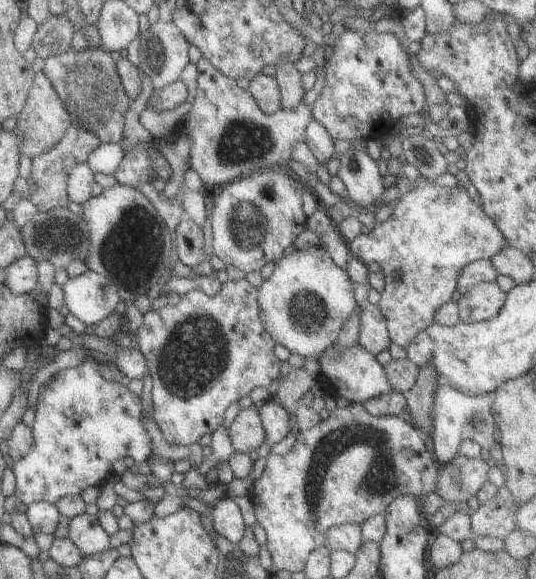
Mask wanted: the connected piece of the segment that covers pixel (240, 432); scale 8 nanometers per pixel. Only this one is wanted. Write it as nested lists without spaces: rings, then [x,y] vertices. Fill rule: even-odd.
[[[254,406],[241,408],[233,422],[227,426],[231,448],[235,452],[249,454],[264,442],[264,432]]]

